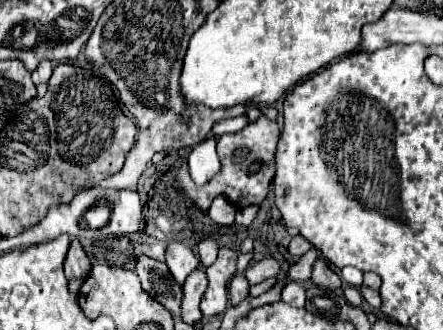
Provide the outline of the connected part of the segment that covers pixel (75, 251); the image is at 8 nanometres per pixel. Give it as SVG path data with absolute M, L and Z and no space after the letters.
M73 241L65 259L65 277L69 281L73 279L81 279L81 275L89 269L89 259L81 247L79 241Z

